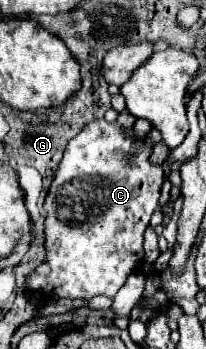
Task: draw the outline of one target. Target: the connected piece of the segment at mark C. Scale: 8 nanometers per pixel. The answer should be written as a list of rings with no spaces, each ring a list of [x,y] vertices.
[[[105,119],[101,121],[93,121],[89,123],[75,139],[69,141],[65,153],[63,153],[63,159],[55,171],[55,177],[53,177],[53,183],[47,191],[47,197],[45,197],[45,209],[47,209],[47,221],[45,221],[45,247],[47,247],[47,265],[49,265],[49,275],[39,275],[39,273],[31,273],[27,277],[27,285],[35,291],[43,291],[43,293],[49,293],[53,297],[73,297],[73,299],[93,299],[97,295],[105,295],[105,297],[115,297],[115,293],[125,285],[127,277],[131,273],[135,273],[141,263],[143,263],[143,233],[145,229],[149,227],[149,219],[157,207],[157,201],[159,201],[159,189],[161,189],[161,183],[163,183],[163,169],[161,165],[153,165],[149,161],[151,157],[151,151],[153,151],[153,141],[149,137],[137,137],[133,129],[123,129],[117,121],[109,123]]]

